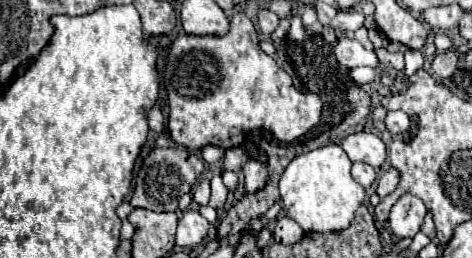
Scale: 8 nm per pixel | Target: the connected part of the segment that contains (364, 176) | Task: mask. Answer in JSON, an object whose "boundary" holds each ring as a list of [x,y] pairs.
{"boundary":[[[354,162],[354,164],[352,164],[352,178],[354,178],[358,184],[362,184],[364,188],[370,188],[370,186],[374,184],[374,180],[376,180],[376,172],[374,172],[374,168],[368,166],[368,164]]]}

